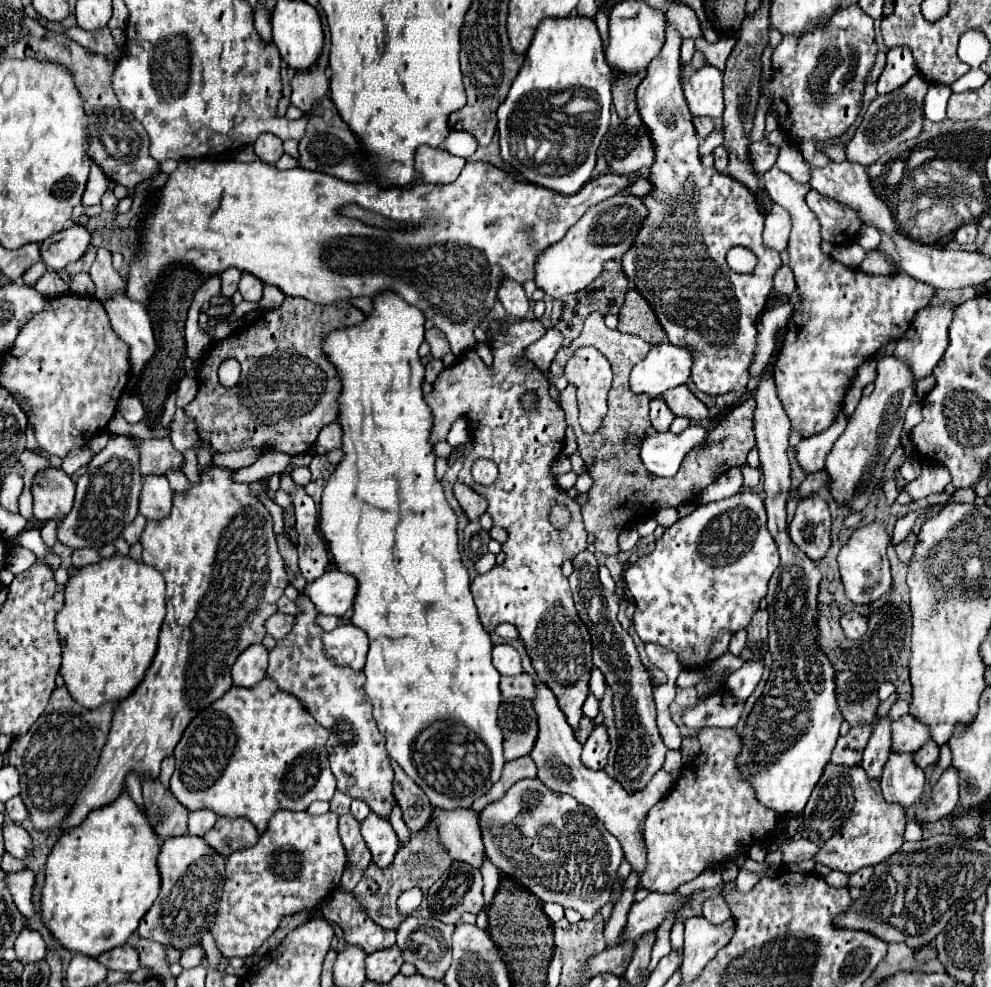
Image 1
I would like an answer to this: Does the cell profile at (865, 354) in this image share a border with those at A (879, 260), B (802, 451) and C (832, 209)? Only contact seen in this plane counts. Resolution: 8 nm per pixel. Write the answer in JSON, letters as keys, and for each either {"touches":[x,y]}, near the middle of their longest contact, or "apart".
{"A":{"touches":[875,274]},"B":{"touches":[827,427]},"C":{"touches":[814,214]}}

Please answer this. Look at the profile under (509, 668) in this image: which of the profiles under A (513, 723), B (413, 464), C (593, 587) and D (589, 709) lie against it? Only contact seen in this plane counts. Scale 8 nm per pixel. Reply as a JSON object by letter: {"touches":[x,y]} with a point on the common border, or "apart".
{"A":"apart","B":{"touches":[492,662]},"C":"apart","D":"apart"}

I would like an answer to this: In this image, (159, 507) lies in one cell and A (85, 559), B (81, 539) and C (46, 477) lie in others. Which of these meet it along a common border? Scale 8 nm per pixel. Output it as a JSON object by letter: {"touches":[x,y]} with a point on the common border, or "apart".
{"A":"apart","B":{"touches":[140,495]},"C":"apart"}

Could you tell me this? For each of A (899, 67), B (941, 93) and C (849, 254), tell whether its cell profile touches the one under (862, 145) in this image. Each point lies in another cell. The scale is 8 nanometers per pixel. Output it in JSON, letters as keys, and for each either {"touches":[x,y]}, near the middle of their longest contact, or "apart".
{"A":{"touches":[899,87]},"B":{"touches":[923,101]},"C":"apart"}

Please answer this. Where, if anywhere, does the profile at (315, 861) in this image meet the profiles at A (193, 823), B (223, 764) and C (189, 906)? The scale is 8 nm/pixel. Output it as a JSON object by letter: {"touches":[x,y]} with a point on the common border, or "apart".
{"A":"apart","B":{"touches":[280,810]},"C":{"touches":[220,896]}}

